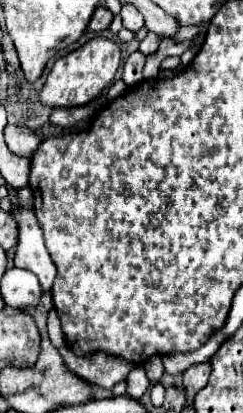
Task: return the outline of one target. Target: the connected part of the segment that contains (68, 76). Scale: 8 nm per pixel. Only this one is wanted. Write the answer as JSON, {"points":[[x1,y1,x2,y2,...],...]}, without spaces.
{"points":[[93,38,81,48,69,52,67,56,61,56,53,64,39,92,39,100,41,104,51,106,51,108,71,108,71,106,89,104,113,82,119,66,121,66,121,48,117,46,117,42,109,38]]}

